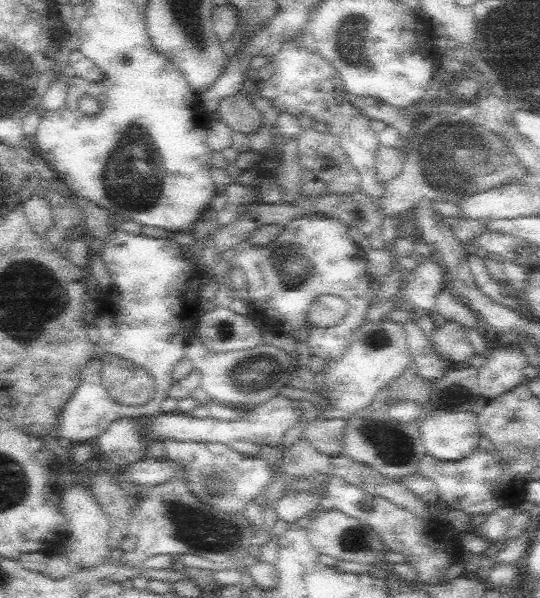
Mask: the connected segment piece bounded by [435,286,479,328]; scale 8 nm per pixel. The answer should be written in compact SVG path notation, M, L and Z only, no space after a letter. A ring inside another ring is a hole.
M443 286L443 290L439 292L437 300L435 300L435 318L439 322L457 322L461 324L463 328L475 328L479 322L475 318L475 314L465 306L461 304L459 296L451 292L451 288Z

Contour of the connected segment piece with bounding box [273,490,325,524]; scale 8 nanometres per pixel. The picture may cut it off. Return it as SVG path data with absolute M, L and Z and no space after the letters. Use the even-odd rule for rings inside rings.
M319 490L317 492L303 492L303 494L291 492L291 494L287 494L287 496L279 498L279 500L273 500L277 520L283 520L287 524L297 522L301 516L305 516L313 508L317 508L319 506L319 500L323 496L325 494L319 494Z

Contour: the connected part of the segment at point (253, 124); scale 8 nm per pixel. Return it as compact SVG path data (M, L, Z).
M233 94L219 100L217 116L231 128L239 132L255 132L261 128L261 114L251 106L251 100L245 94Z

